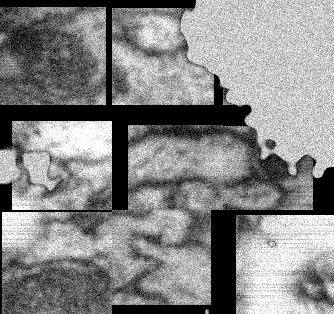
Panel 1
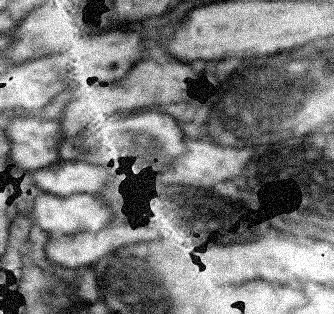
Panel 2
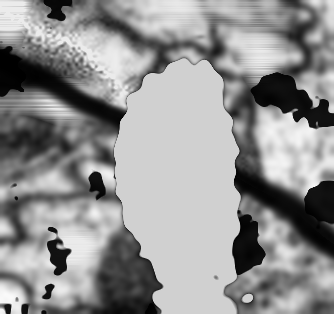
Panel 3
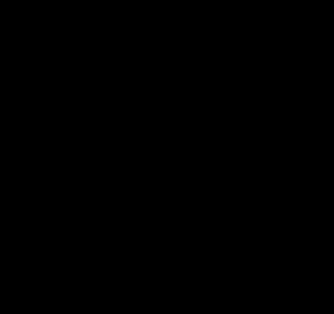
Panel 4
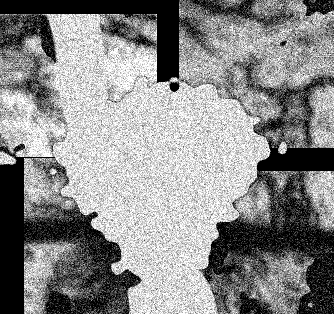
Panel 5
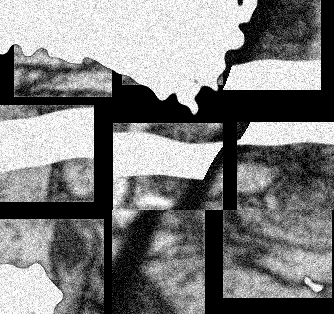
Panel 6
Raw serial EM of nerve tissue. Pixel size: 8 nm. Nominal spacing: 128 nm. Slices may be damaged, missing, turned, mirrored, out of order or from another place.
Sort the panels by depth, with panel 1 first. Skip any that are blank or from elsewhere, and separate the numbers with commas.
1, 2, 6, 3, 5

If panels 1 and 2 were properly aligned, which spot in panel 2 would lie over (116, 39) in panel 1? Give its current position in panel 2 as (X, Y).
(120, 243)

